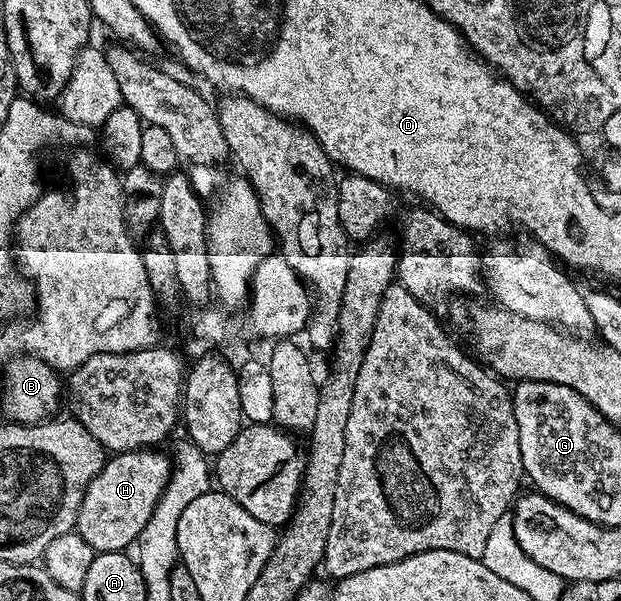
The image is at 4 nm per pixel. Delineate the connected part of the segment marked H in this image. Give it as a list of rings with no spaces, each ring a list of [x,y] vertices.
[[[146,448],[108,457],[101,473],[93,476],[89,488],[85,488],[75,530],[96,554],[123,552],[126,546],[138,543],[139,534],[149,524],[149,516],[153,516],[153,508],[157,508],[171,478],[172,463],[168,455],[166,458],[159,452]]]

